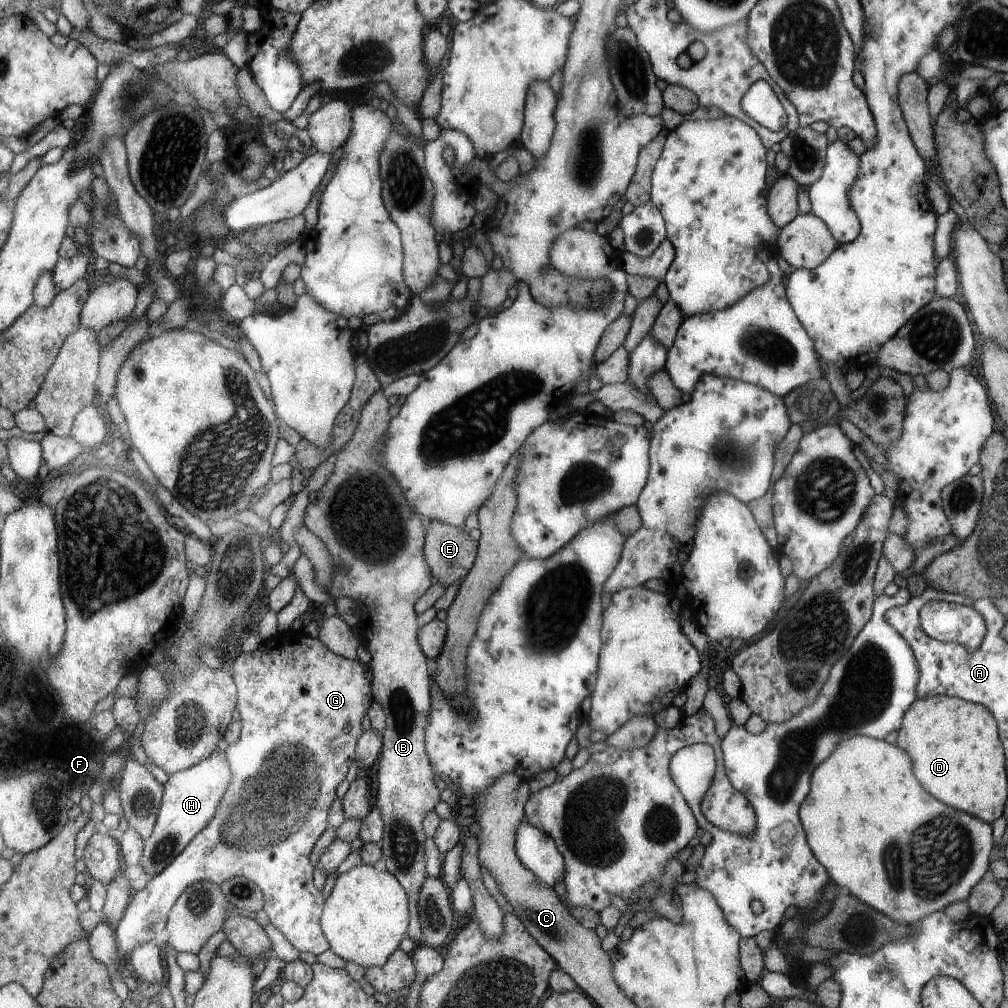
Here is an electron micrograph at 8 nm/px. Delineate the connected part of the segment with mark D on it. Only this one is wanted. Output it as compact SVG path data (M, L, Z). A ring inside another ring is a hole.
M935 695L925 698L917 696L910 708L903 713L902 724L896 730L896 741L894 744L907 751L911 762L915 762L915 774L919 774L919 782L923 782L923 786L927 786L927 790L931 790L931 794L935 794L935 798L939 798L939 802L947 802L947 806L954 807L955 810L963 810L963 812L967 812L967 814L971 814L971 816L975 816L975 818L983 822L993 822L993 820L1002 817L1003 804L1005 804L1005 798L1007 798L1006 757L1002 741L998 737L998 723L995 722L994 715L990 713L990 710L987 710L987 707L947 695Z

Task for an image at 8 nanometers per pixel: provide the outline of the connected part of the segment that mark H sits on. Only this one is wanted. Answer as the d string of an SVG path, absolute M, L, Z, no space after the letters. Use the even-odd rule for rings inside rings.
M215 751L197 764L168 775L153 832L143 841L138 862L143 872L151 877L161 873L190 844L190 840L214 817L230 778L230 765L223 751Z

